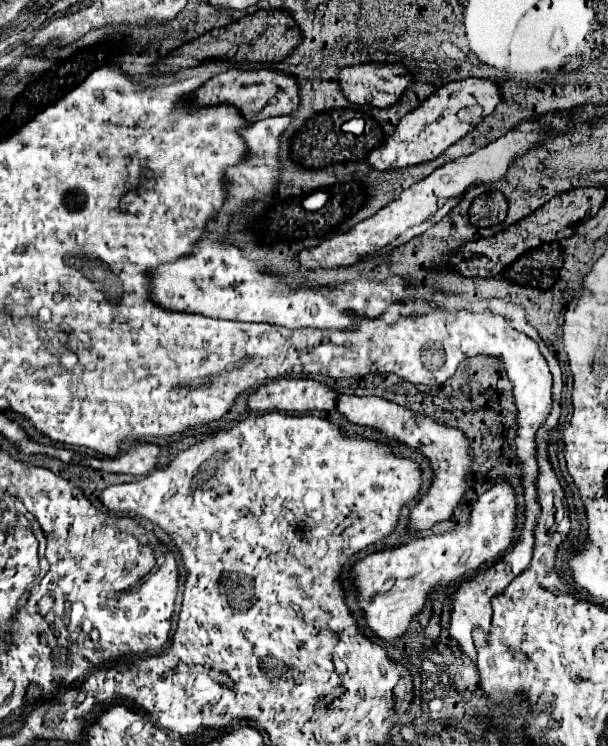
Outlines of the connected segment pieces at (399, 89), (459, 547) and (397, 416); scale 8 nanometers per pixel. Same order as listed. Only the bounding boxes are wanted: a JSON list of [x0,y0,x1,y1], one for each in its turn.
[[338,64,412,108],[350,480,516,642],[336,396,472,536]]

